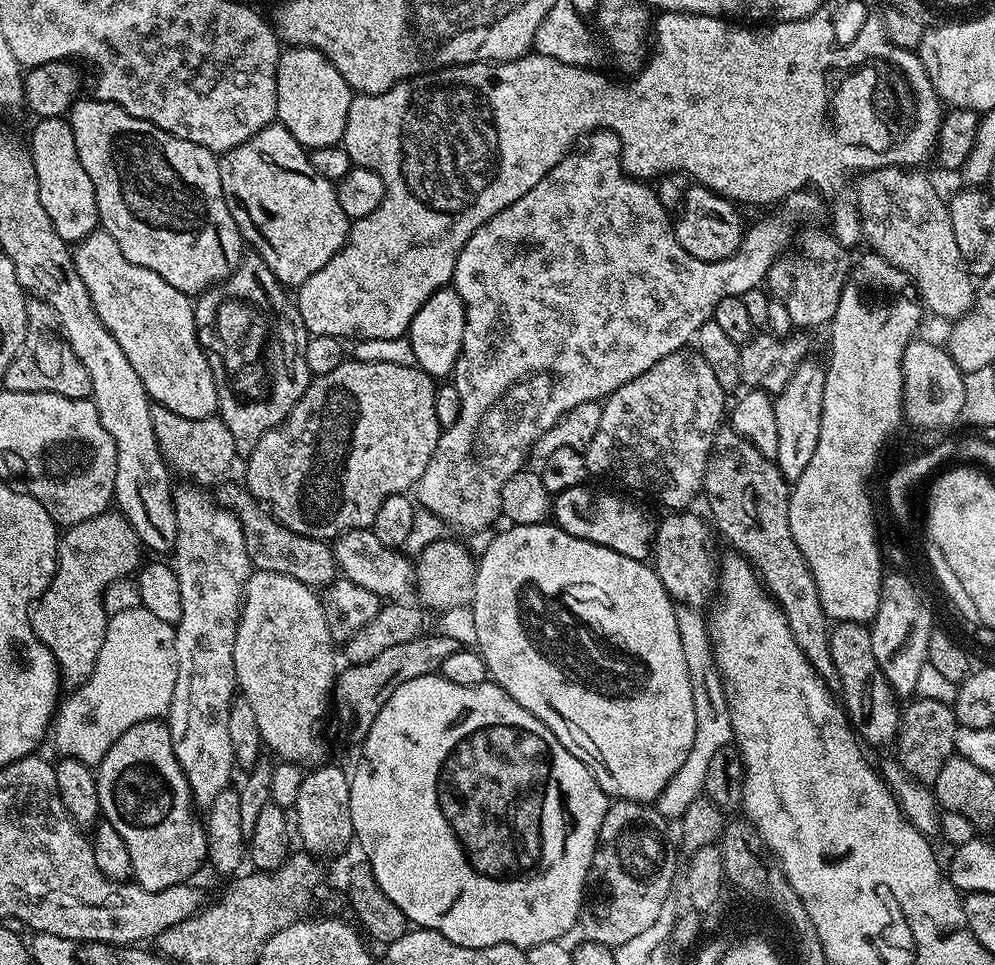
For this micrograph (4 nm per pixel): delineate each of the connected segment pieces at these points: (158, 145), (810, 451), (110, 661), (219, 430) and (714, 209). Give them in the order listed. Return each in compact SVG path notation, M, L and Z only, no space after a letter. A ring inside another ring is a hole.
M89 98L89 100L77 99L67 113L66 119L68 125L72 127L74 146L78 150L78 158L82 162L86 174L90 174L90 182L94 182L94 194L96 195L96 205L100 215L99 227L103 231L108 232L110 238L114 238L114 242L118 242L118 250L122 250L122 254L126 259L134 262L134 266L142 266L146 270L154 270L154 274L158 274L158 278L170 282L170 286L174 286L174 290L189 294L203 292L204 289L210 288L213 284L218 284L226 279L234 271L236 265L242 259L242 251L240 252L242 237L238 226L234 222L234 218L230 214L230 210L226 206L226 198L222 194L220 162L217 153L206 150L206 146L198 146L194 142L186 142L182 138L178 138L174 134L170 134L142 118L134 118L134 114L126 114L126 110L122 110L116 104L111 104L105 100L95 98Z
M808 358L797 365L793 376L778 395L780 425L774 463L789 482L802 478L802 470L810 466L810 458L814 458L814 446L818 446L818 430L822 426L822 394L826 368L823 363L815 364L813 360Z
M139 607L126 610L123 614L108 617L106 638L102 650L98 650L98 662L88 681L71 693L68 701L59 705L54 717L54 736L56 748L61 757L72 756L83 764L98 766L106 758L106 750L126 734L126 730L135 724L147 720L158 720L167 717L168 707L174 698L174 681L178 678L178 658L174 650L176 629L171 624L154 618L150 610Z
M156 406L152 409L152 430L160 453L164 457L164 463L177 477L184 476L180 478L187 478L193 485L215 485L224 478L219 476L226 475L231 470L232 463L238 459L234 434L230 434L226 422L220 419L219 415L213 414L191 420L182 418L182 414L174 414L174 410Z
M693 183L684 193L683 205L678 212L680 221L677 219L674 224L676 238L682 246L682 250L686 250L688 256L706 262L725 260L727 256L732 256L740 251L746 240L746 223L744 224L739 211L741 212L741 209L733 201L727 200L724 196L719 196L718 193L705 188L703 184Z

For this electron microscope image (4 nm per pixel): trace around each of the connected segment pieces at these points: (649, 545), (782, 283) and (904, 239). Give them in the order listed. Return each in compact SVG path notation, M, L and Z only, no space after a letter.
M581 486L574 490L555 493L552 501L552 516L557 528L566 530L574 538L582 538L594 542L598 546L606 546L618 554L626 554L626 558L647 561L651 557L654 547L654 524L648 521L648 516L636 504L631 504L628 500L623 500L620 496L615 496L612 492L599 492L596 488Z
M808 228L800 236L793 252L780 256L766 268L766 288L784 301L793 325L800 330L827 325L838 310L838 298L848 281L854 263L853 253L843 248L831 231Z
M875 168L872 172L863 173L855 181L856 196L854 195L856 210L860 214L860 230L863 239L869 240L879 255L910 277L916 286L920 303L927 311L929 308L934 315L941 316L947 322L955 322L972 308L977 285L964 263L962 250L958 250L945 197L940 197L935 186L919 172L921 171L906 168Z

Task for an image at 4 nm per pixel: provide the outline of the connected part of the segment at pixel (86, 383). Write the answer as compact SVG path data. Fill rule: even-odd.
M35 298L29 299L26 322L28 325L24 343L2 378L3 387L10 392L49 392L75 400L89 399L92 394L90 378L82 362L78 362L78 358L65 342L58 316L50 305Z

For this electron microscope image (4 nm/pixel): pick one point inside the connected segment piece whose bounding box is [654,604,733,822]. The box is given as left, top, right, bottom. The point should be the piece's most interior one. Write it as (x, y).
(713, 732)

